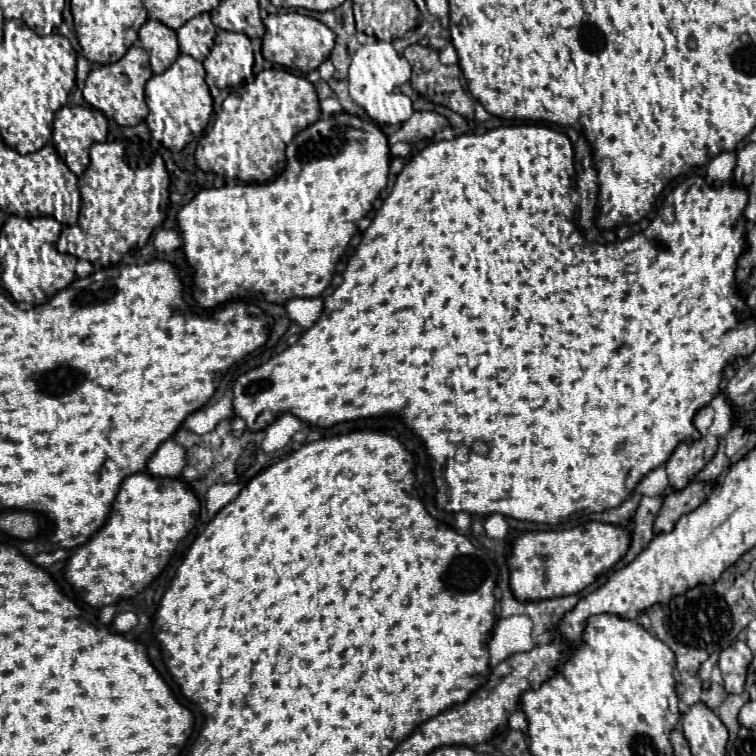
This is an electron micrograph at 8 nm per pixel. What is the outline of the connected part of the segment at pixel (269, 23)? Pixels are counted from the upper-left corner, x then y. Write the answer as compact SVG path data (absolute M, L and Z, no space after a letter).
M277 13L267 15L263 23L265 23L265 35L262 37L261 47L263 57L299 75L307 75L309 71L317 69L329 57L335 45L335 33L313 17L305 17L299 13L283 13L283 15Z

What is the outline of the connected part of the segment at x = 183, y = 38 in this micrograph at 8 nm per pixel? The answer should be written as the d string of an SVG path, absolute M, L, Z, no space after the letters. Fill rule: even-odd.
M201 13L201 15L189 19L177 31L179 49L181 49L181 53L187 53L187 55L203 61L209 55L211 47L213 47L215 35L217 35L217 29L211 23L209 13Z

